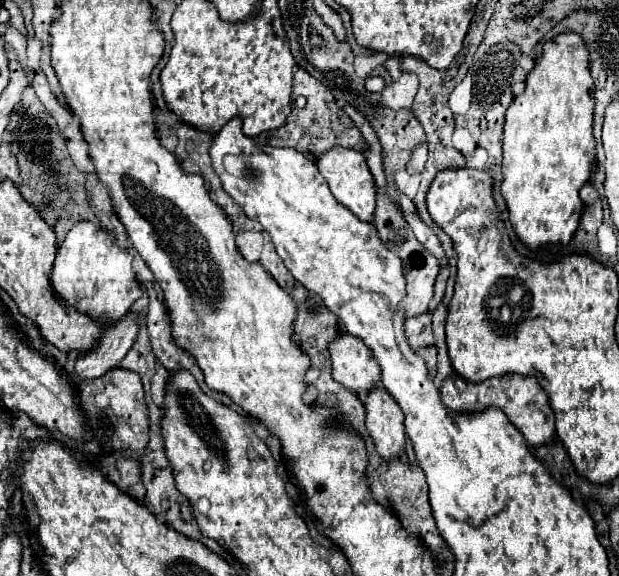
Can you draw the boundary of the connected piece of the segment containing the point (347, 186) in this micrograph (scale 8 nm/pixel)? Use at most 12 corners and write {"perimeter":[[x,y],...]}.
{"perimeter":[[330,149],[316,167],[336,201],[364,223],[376,185],[364,153]]}

